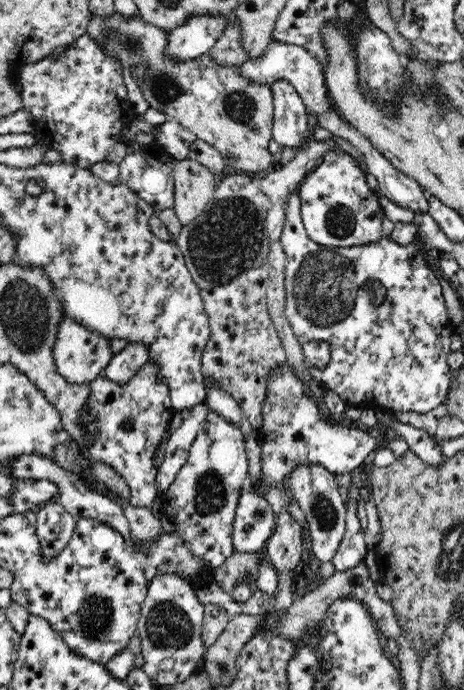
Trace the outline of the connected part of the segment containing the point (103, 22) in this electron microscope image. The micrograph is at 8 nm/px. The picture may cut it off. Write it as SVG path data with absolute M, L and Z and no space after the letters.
M117 11L114 14L110 14L110 16L106 14L102 14L102 16L99 16L99 14L91 14L86 33L88 33L88 36L92 39L92 42L95 42L103 50L105 56L111 58L112 60L117 60L123 69L126 68L126 70L130 72L131 77L136 81L138 90L142 93L142 98L144 98L144 100L148 103L149 107L154 108L154 110L158 110L158 112L162 112L162 114L165 114L167 118L175 119L182 126L194 131L194 134L198 139L216 147L216 149L224 155L224 159L226 159L226 163L228 163L230 171L244 172L251 175L261 175L262 173L270 170L273 166L276 166L275 157L268 151L268 143L273 139L274 92L272 85L261 84L260 82L255 82L255 80L250 77L246 77L246 75L242 73L242 67L240 67L240 64L218 64L216 58L212 57L209 52L189 59L176 59L176 57L172 57L172 55L168 53L170 32L163 30L162 28L157 28L154 24L143 20L139 15L123 16Z

